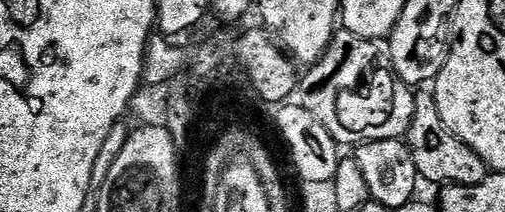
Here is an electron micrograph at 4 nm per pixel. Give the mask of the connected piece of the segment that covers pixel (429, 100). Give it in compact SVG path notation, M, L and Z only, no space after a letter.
M421 91L413 99L413 118L407 134L407 144L415 159L418 178L422 182L434 181L437 187L447 185L474 185L483 183L487 175L487 162L467 143L463 143L443 123L443 115L439 115L439 107L435 103L432 92Z

